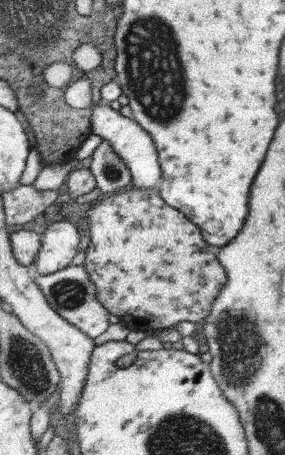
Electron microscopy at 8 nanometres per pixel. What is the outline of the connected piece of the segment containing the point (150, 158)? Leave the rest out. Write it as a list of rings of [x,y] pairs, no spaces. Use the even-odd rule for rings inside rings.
[[[102,103],[93,108],[91,116],[91,132],[111,143],[115,152],[125,161],[132,175],[132,186],[134,188],[158,188],[163,175],[159,162],[158,148],[151,134],[144,130],[133,118],[123,116],[121,112],[113,110],[111,106]]]

